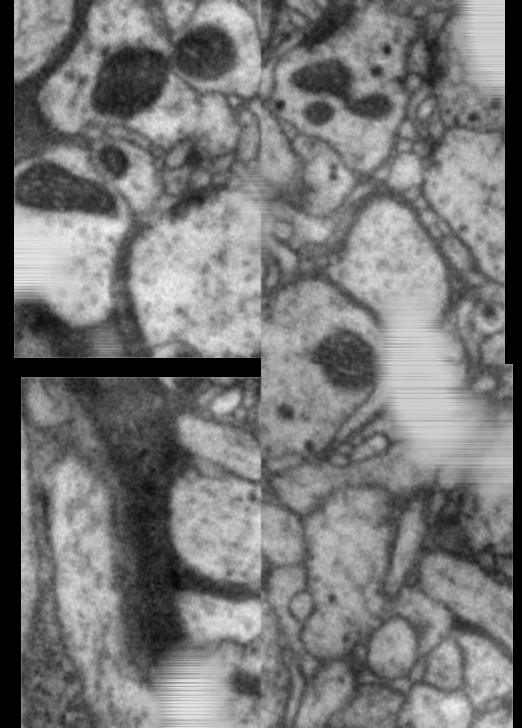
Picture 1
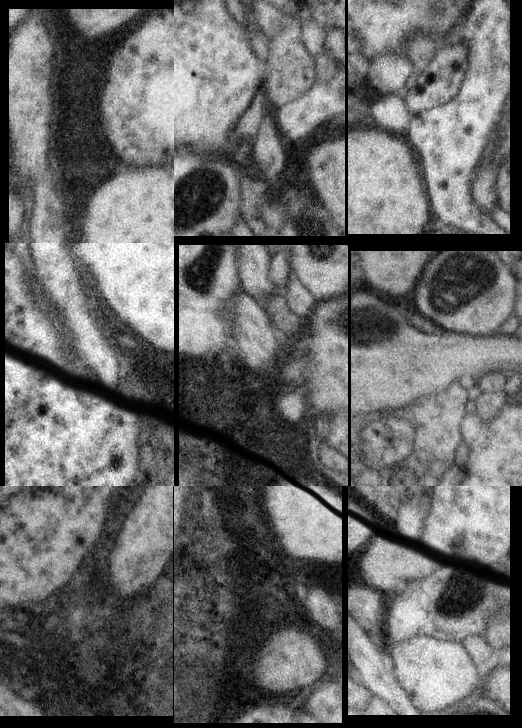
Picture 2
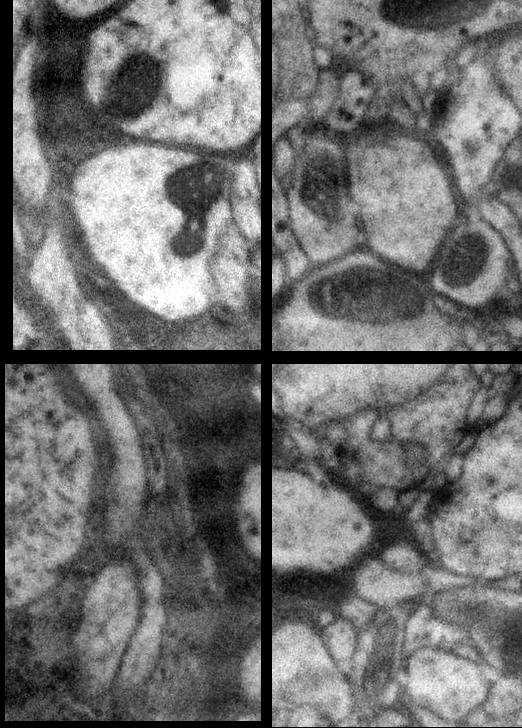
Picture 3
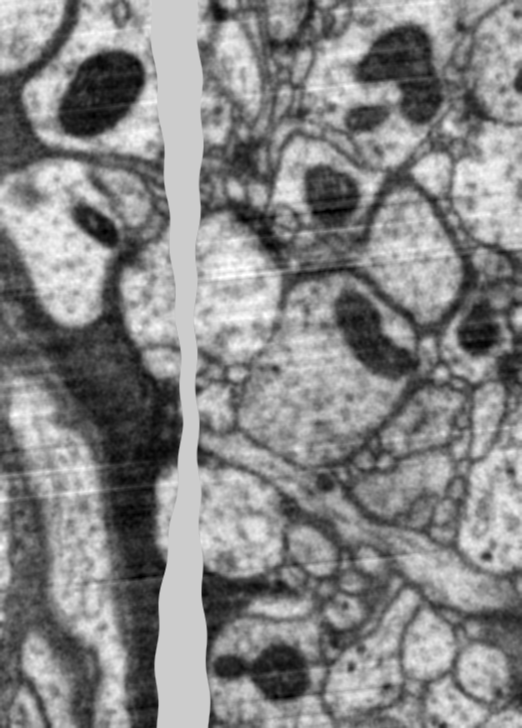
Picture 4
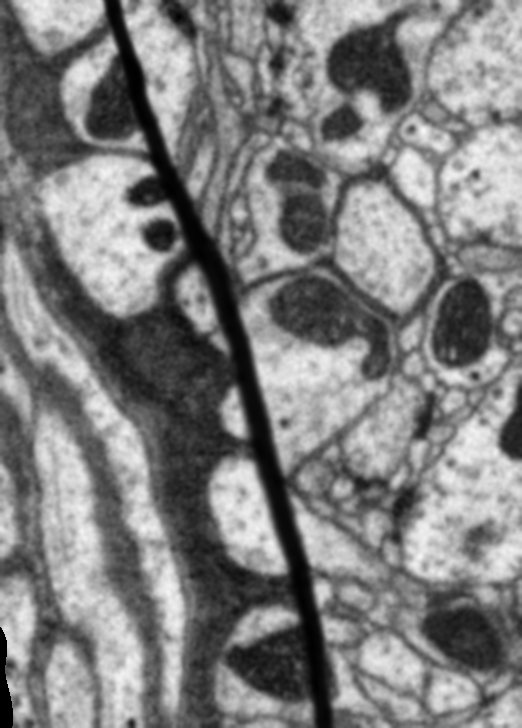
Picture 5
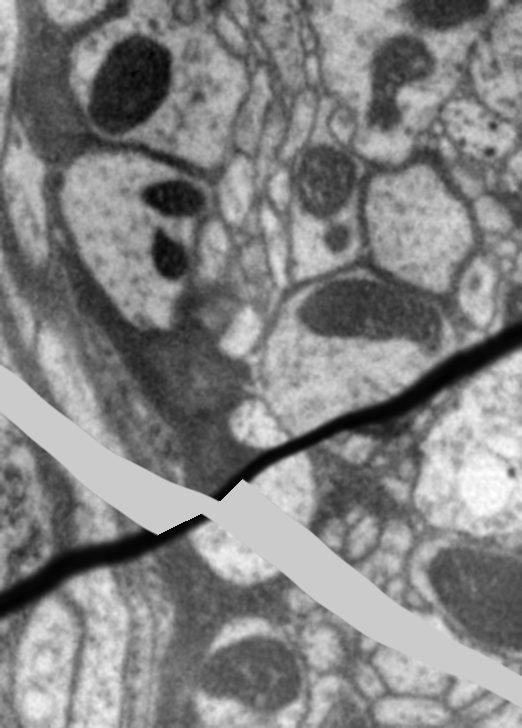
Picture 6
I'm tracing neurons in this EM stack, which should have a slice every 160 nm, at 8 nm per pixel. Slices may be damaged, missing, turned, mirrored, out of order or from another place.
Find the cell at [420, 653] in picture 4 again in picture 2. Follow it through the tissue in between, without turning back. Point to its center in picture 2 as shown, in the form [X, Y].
[436, 675]

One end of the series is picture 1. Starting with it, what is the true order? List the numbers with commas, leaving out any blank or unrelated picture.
1, 4, 5, 6, 3, 2

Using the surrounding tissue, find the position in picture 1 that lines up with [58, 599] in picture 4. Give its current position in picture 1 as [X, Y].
[99, 612]

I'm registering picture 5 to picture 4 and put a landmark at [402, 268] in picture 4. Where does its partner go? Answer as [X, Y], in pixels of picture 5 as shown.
[376, 272]

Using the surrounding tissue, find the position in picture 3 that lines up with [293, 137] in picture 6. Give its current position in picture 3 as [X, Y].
[292, 124]

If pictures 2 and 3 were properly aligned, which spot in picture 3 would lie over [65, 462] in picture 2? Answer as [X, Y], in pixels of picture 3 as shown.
[58, 472]

